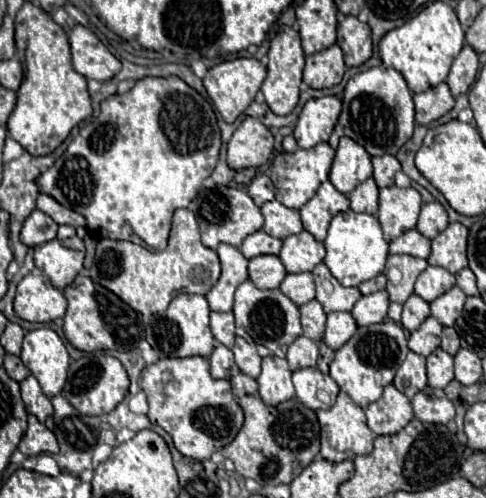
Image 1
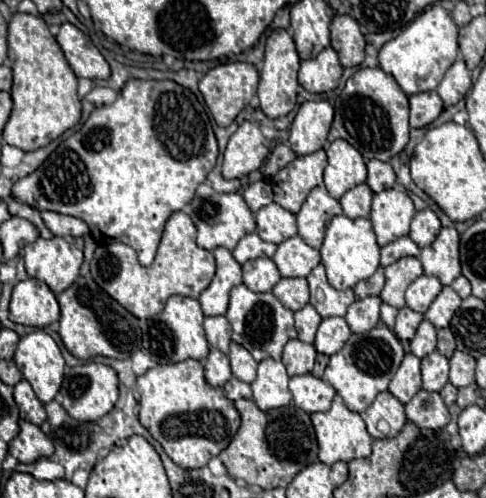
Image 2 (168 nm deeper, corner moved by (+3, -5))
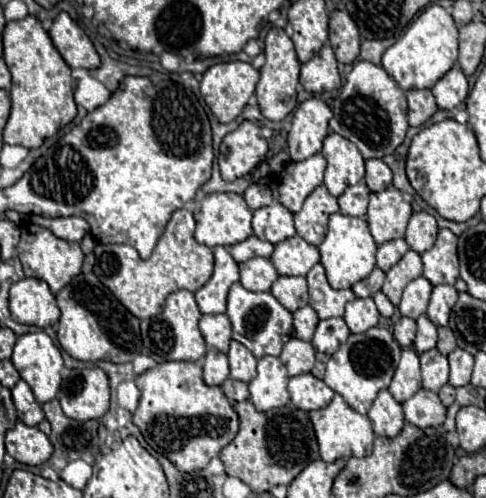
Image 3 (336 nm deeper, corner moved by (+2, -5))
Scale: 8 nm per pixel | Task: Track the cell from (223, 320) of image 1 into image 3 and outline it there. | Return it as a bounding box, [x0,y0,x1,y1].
[200,315,232,353]

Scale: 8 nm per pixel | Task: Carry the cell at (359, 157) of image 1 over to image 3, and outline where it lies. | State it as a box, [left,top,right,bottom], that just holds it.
[322,133,364,197]

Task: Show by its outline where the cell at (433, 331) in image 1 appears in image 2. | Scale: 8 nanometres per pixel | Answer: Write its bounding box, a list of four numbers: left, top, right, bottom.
[411,319,437,359]

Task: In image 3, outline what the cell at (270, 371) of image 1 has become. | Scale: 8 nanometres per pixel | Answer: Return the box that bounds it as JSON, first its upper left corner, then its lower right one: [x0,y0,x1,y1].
[250,357,290,411]

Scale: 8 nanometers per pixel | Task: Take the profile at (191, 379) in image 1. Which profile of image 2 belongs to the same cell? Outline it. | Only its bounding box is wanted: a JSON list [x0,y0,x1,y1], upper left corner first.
[137,359,241,469]

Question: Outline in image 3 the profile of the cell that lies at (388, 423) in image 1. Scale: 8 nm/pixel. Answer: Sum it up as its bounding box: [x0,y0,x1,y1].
[368,389,404,437]

